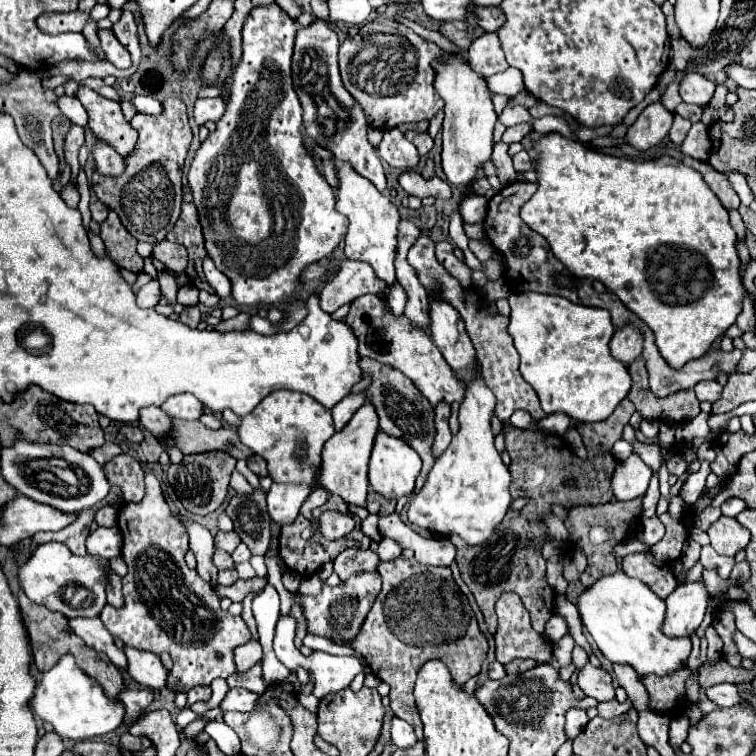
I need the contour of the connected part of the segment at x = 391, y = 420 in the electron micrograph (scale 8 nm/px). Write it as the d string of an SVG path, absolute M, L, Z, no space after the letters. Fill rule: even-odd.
M362 359L362 371L364 375L370 373L372 375L372 383L368 387L368 395L366 399L374 403L376 413L380 417L380 431L384 431L390 437L402 439L404 443L408 443L422 459L422 471L418 475L420 487L428 475L428 471L432 469L434 463L434 455L432 455L432 443L436 437L436 425L434 425L434 409L432 403L428 399L424 399L424 395L420 395L420 391L416 389L416 385L402 375L400 371L392 369L392 367L382 367L382 363L374 363L372 359Z

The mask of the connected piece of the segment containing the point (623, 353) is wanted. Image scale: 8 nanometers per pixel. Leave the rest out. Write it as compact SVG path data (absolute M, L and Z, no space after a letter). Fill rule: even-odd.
M624 327L624 331L618 329L610 341L610 351L614 359L618 359L624 365L630 365L640 357L642 351L640 333L634 327Z

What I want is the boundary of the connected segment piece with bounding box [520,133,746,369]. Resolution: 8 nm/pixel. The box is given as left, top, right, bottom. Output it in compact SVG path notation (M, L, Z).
M560 133L544 135L532 147L532 157L536 157L536 153L540 155L540 161L538 161L538 191L520 209L520 217L524 219L524 223L528 223L534 231L538 231L540 235L546 237L554 257L560 263L564 263L574 277L598 279L606 285L608 291L616 293L618 299L652 329L652 333L656 337L656 347L658 347L660 355L668 361L670 367L680 369L688 361L706 355L706 351L710 351L712 343L718 337L722 337L726 333L726 329L736 321L738 313L742 311L742 301L744 301L746 293L744 293L744 285L742 285L742 279L740 279L742 263L740 263L740 257L738 257L736 247L734 247L736 231L730 227L726 207L720 203L720 199L714 195L714 191L708 189L708 185L704 183L700 173L694 171L692 167L686 167L682 161L678 161L678 159L674 159L674 157L667 154L655 157L655 159L647 159L647 161L630 161L627 157L602 155L602 153L586 149L584 145L580 145L572 139L562 137Z

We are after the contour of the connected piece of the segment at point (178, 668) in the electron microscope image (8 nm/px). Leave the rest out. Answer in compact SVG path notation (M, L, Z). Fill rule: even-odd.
M144 473L146 495L140 503L126 503L118 511L118 525L122 531L122 559L128 565L128 573L122 577L122 593L124 607L116 609L106 605L100 613L104 627L112 637L124 641L126 647L136 647L152 653L168 651L172 655L172 669L168 673L168 689L188 691L196 685L210 685L216 677L230 677L236 669L232 663L232 651L250 641L250 631L240 617L232 617L228 611L220 609L220 599L216 597L212 585L204 583L194 569L188 569L184 563L184 555L188 551L188 517L172 513L168 503L164 501L158 479L152 473ZM216 653L222 653L224 659L216 659Z

